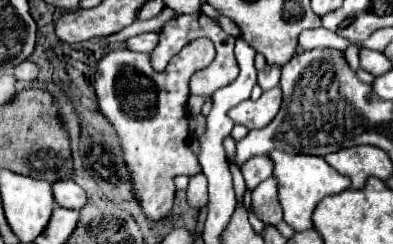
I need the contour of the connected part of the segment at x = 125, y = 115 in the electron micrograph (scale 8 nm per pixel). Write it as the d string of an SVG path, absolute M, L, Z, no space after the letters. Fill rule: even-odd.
M200 38L184 46L164 72L156 72L152 68L148 54L132 50L114 50L98 64L94 84L98 110L104 118L108 118L120 138L124 166L128 166L132 182L132 194L150 222L160 222L172 210L174 178L178 174L196 176L202 172L198 158L188 148L188 78L196 70L208 66L212 58L212 42Z

